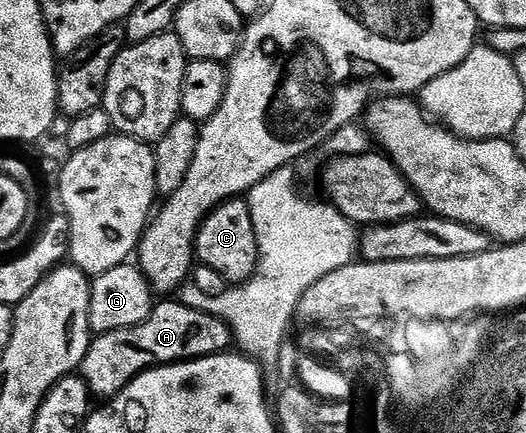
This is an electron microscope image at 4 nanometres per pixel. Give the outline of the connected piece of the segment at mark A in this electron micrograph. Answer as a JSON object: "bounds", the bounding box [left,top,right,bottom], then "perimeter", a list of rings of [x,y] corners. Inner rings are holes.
{"bounds":[81,301,233,401],"perimeter":[[[159,301],[152,306],[151,315],[141,325],[133,325],[129,329],[117,329],[104,335],[95,335],[91,348],[85,353],[81,368],[82,379],[87,383],[87,390],[96,400],[110,401],[120,395],[141,373],[153,367],[166,367],[169,363],[185,363],[189,359],[200,359],[210,355],[221,355],[230,352],[233,347],[231,327],[224,319],[213,317],[201,309],[193,309],[178,301]]]}

